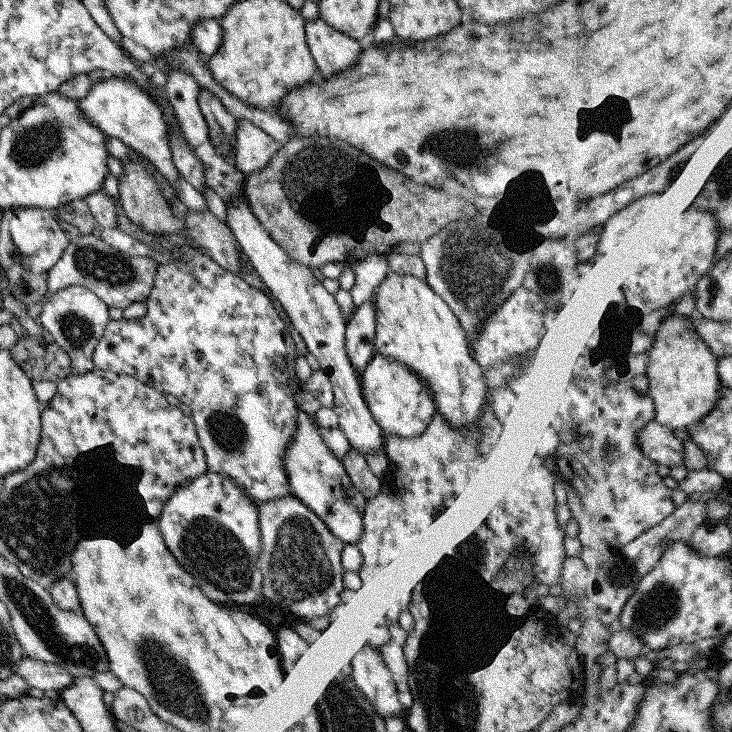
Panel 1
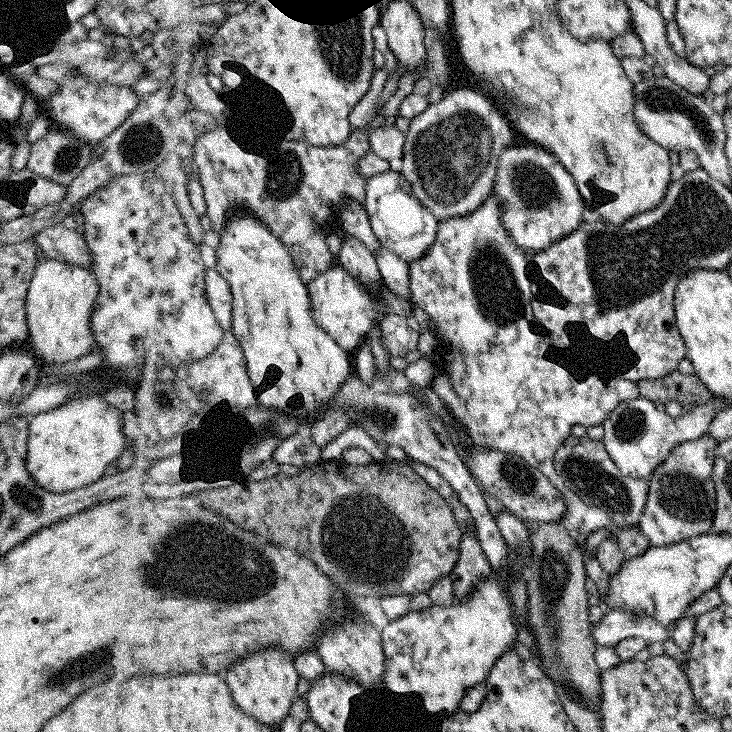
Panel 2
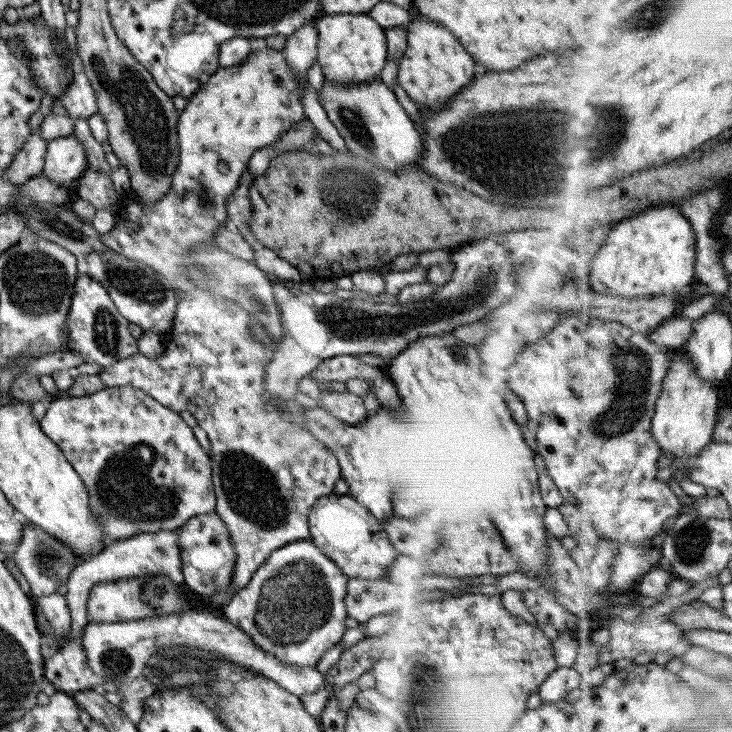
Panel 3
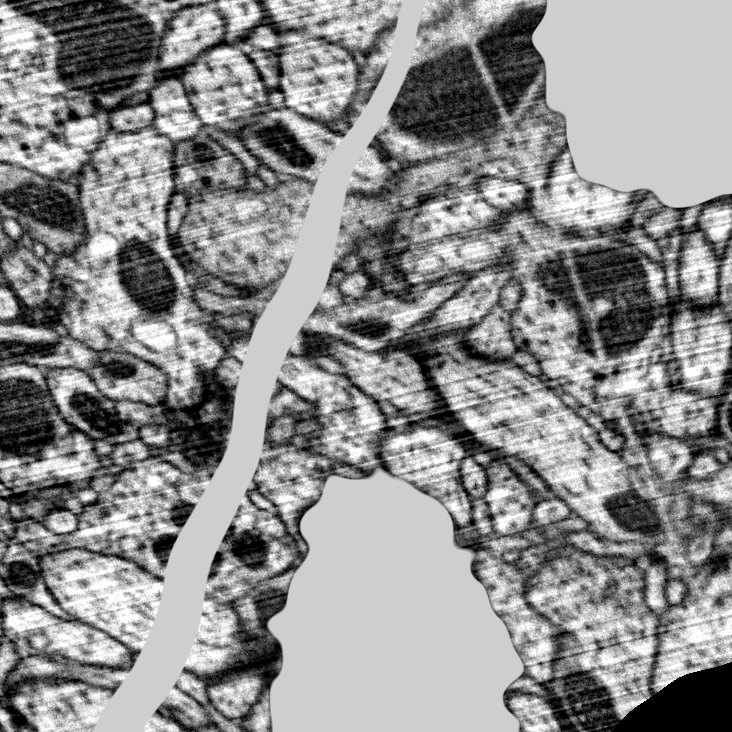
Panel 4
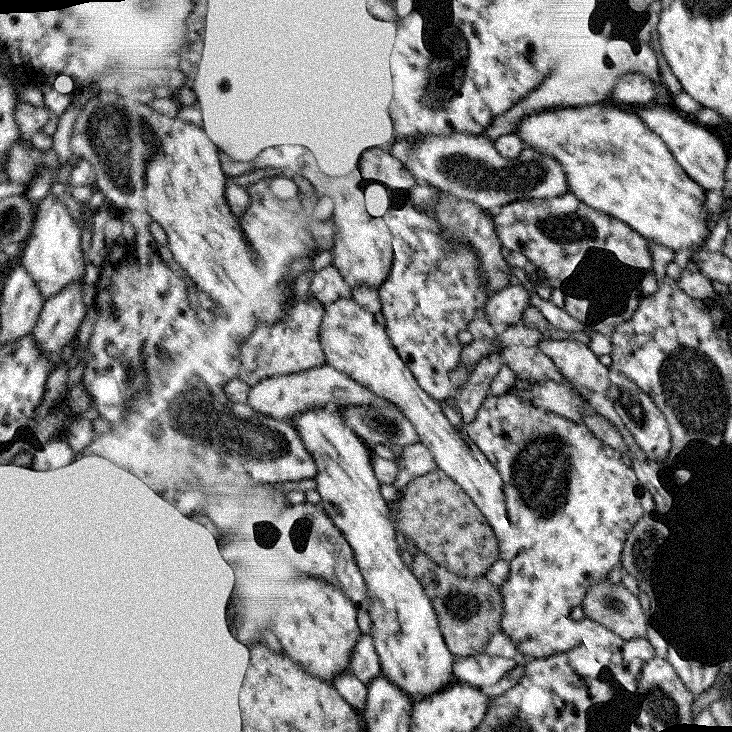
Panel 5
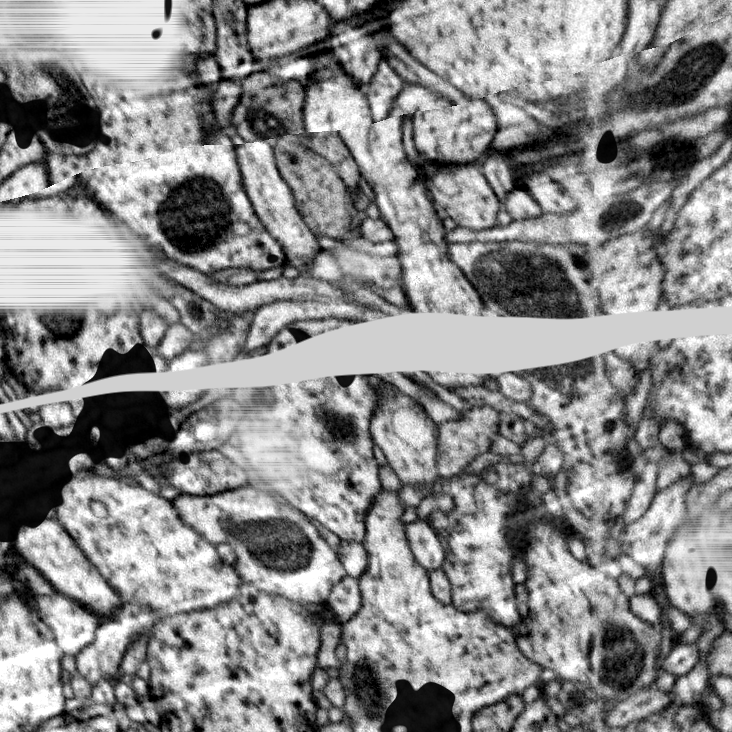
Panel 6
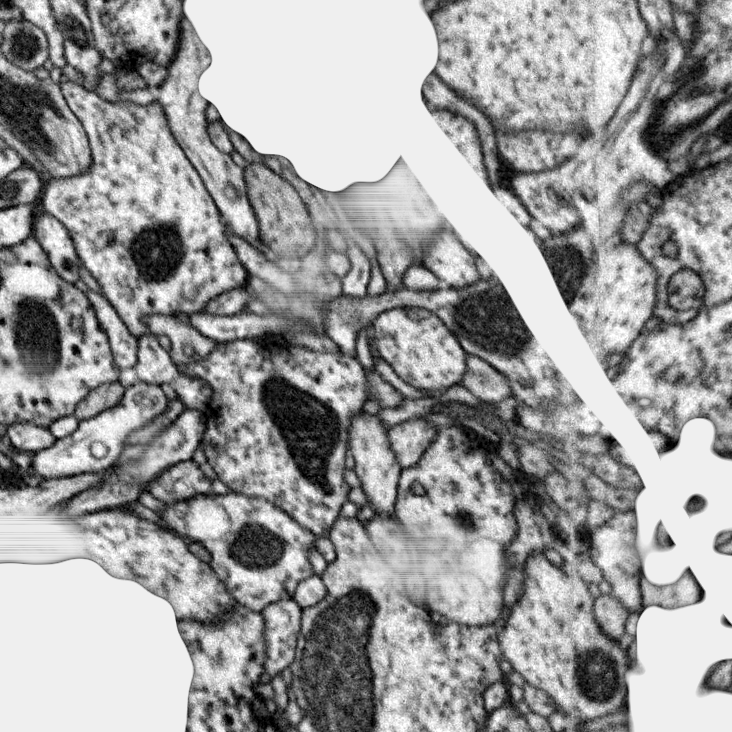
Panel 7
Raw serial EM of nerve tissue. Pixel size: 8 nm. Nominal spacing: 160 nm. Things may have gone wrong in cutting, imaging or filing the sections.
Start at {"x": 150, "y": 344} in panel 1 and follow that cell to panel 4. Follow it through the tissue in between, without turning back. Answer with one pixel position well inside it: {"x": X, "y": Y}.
{"x": 125, "y": 288}

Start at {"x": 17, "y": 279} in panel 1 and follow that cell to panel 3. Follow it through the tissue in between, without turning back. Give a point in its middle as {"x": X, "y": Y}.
{"x": 34, "y": 280}

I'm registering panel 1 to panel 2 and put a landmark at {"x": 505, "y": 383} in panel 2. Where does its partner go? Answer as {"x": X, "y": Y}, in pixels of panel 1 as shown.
{"x": 217, "y": 357}

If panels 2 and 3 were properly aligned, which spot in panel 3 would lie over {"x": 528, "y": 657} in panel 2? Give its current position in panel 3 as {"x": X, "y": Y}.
{"x": 172, "y": 100}

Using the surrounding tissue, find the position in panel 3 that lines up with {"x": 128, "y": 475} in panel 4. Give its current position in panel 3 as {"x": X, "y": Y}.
{"x": 116, "y": 394}

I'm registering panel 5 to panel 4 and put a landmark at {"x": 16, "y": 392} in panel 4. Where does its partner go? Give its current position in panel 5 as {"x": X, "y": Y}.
{"x": 693, "y": 426}

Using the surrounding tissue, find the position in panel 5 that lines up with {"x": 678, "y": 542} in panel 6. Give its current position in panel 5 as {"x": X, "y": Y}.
{"x": 60, "y": 239}

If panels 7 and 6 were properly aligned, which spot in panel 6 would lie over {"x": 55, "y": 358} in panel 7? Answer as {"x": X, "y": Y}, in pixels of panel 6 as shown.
{"x": 83, "y": 330}

